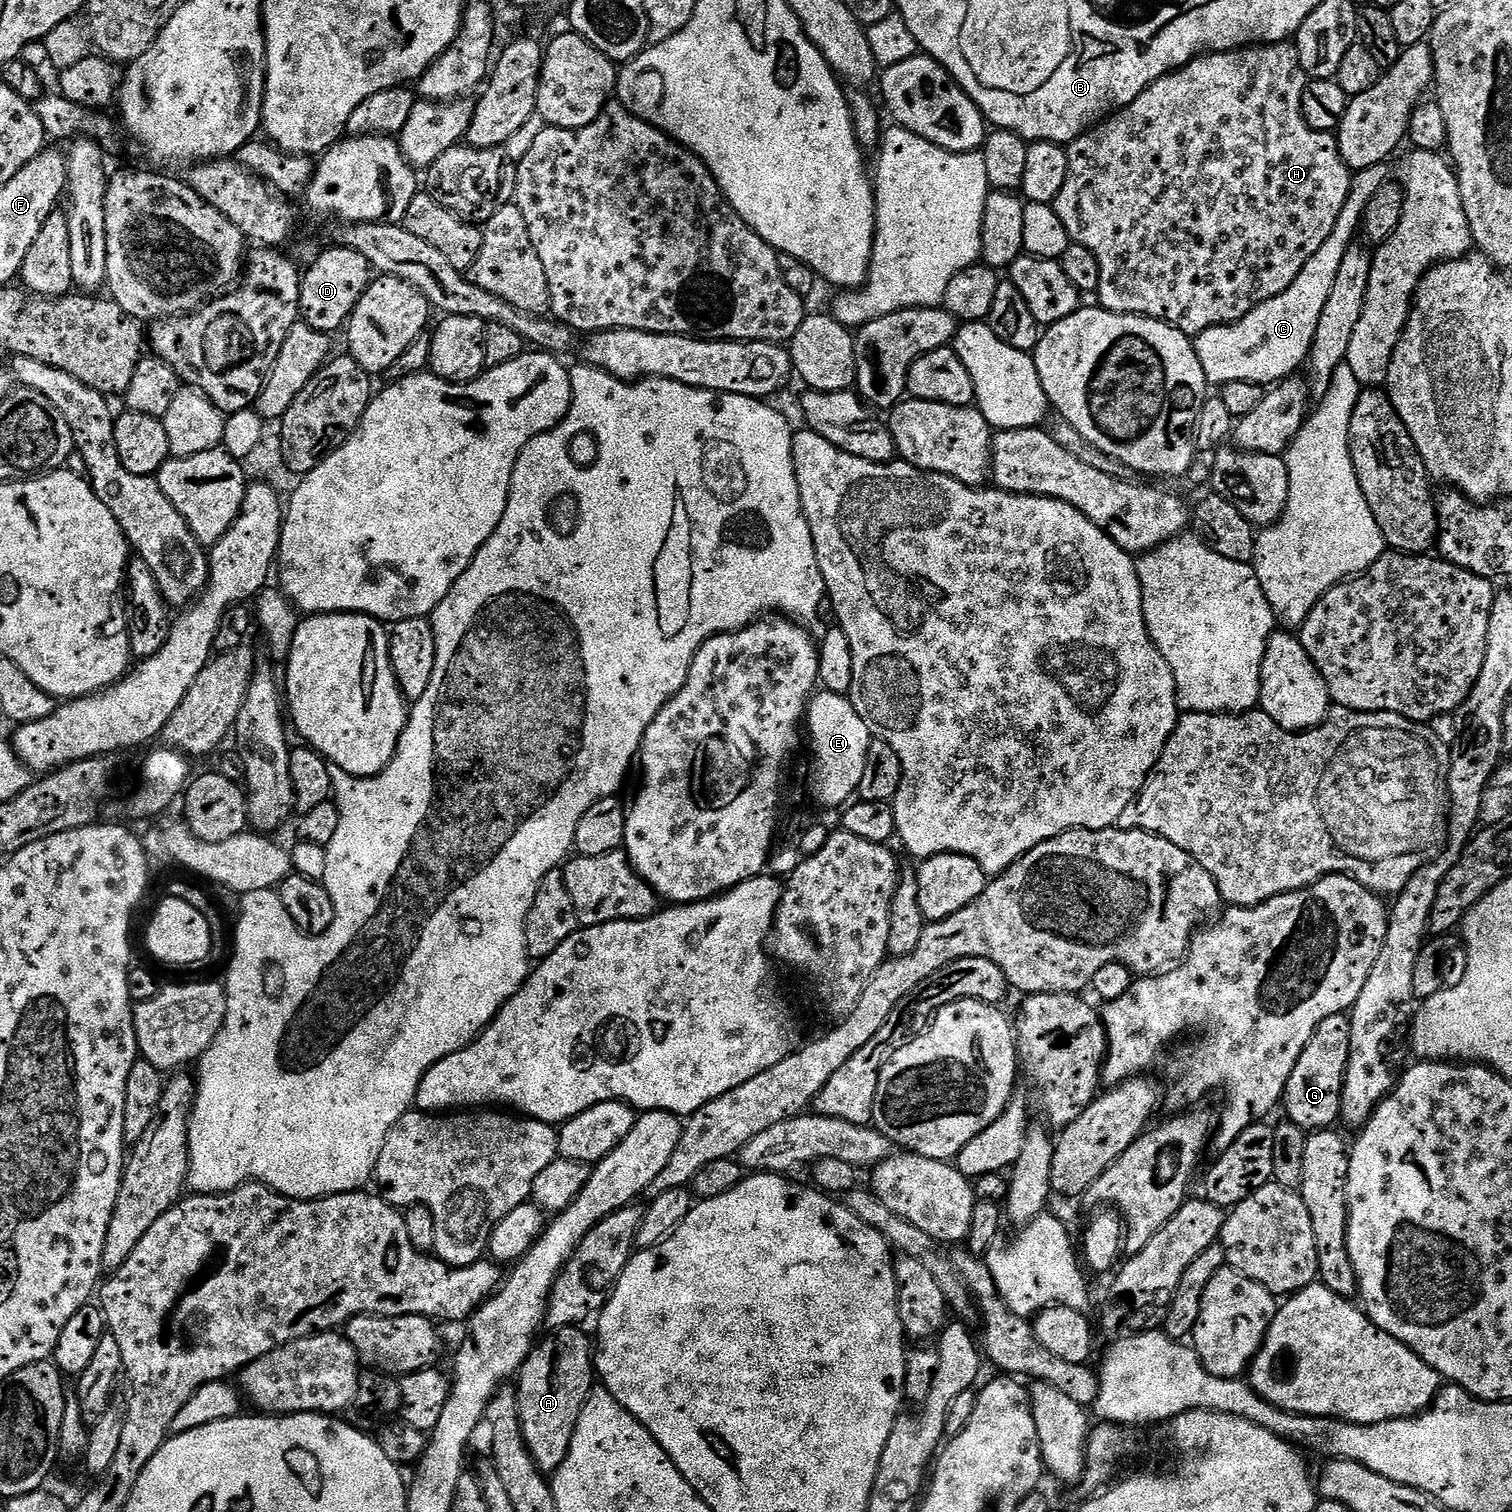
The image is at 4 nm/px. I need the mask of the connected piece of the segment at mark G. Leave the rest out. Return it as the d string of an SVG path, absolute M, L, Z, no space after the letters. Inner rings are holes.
M1339 1012L1318 1025L1310 1042L1306 1042L1306 1046L1286 1082L1282 1101L1283 1115L1305 1130L1331 1129L1335 1125L1332 1123L1340 1120L1342 1086L1349 1058L1350 1022L1345 1013Z

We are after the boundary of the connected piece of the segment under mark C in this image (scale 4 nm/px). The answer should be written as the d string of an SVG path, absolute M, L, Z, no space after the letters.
M1375 164L1359 169L1353 175L1348 201L1346 206L1342 206L1342 214L1338 214L1334 234L1330 234L1330 238L1322 242L1322 250L1318 250L1318 254L1314 254L1314 258L1302 266L1302 274L1294 278L1289 288L1250 310L1250 314L1238 322L1214 326L1195 337L1198 362L1202 362L1209 385L1254 382L1271 386L1301 371L1312 349L1318 318L1322 318L1322 306L1326 306L1326 298L1330 298L1330 286L1334 286L1342 254L1346 254L1348 247L1357 239L1370 198L1374 198L1374 194L1378 194L1378 190L1389 179L1386 169L1384 164Z

